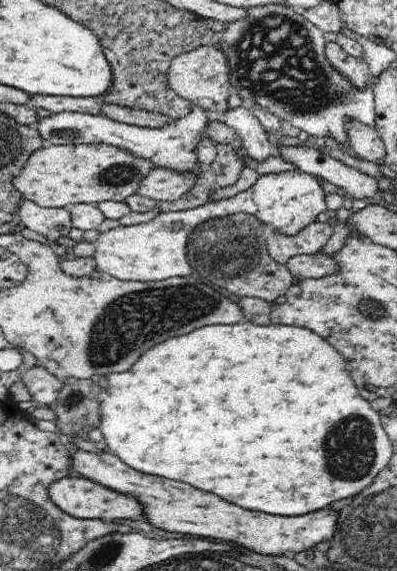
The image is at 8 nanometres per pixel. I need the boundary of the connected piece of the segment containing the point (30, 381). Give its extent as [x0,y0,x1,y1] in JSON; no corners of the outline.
[21,365,63,405]

